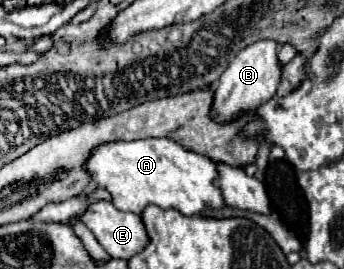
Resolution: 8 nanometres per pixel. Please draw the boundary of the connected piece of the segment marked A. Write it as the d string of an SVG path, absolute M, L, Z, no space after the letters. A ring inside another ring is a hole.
M146 138L132 142L110 142L98 146L86 170L92 182L106 188L112 194L112 202L118 210L142 214L148 204L160 206L162 210L178 210L184 216L196 216L206 208L224 208L222 190L214 184L218 178L218 168L212 160L198 156L196 152L184 150L174 140L166 138Z

